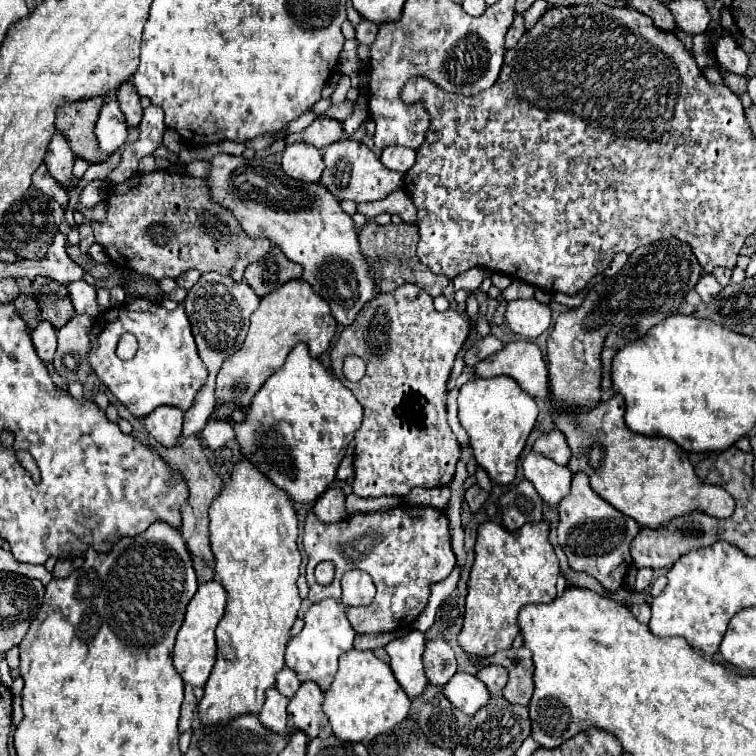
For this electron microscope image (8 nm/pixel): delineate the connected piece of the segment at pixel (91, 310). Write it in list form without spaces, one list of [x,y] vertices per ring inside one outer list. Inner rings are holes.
[[[85,280],[71,282],[69,284],[69,294],[71,294],[71,300],[73,300],[73,306],[75,306],[77,314],[89,314],[91,318],[95,318],[101,312],[99,304],[97,304],[97,292]]]

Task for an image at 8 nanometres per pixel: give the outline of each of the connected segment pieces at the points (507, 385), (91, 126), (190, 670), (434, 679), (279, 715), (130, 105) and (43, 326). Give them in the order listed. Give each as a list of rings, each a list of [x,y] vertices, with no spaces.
[[[507,376],[475,378],[459,388],[459,422],[465,428],[477,464],[487,470],[493,482],[509,484],[515,478],[519,454],[537,420],[537,404],[523,394],[521,386]]]
[[[95,96],[77,102],[63,102],[57,108],[55,128],[67,136],[73,152],[85,158],[89,164],[104,162],[108,158],[99,150],[95,136],[95,124],[105,102],[105,96]]]
[[[211,580],[211,582],[199,584],[199,590],[195,592],[195,596],[191,598],[191,602],[187,606],[185,620],[177,634],[177,642],[175,642],[175,650],[173,650],[173,664],[175,664],[175,670],[181,674],[183,682],[187,682],[191,686],[205,686],[205,682],[211,674],[211,668],[215,664],[215,652],[217,652],[215,628],[225,614],[225,602],[227,602],[227,596],[223,592],[223,586],[215,580]]]
[[[441,638],[429,640],[425,644],[423,664],[425,664],[425,674],[427,674],[429,682],[439,684],[439,686],[445,686],[449,682],[449,678],[457,672],[453,648]]]
[[[275,688],[267,690],[267,698],[265,698],[263,710],[259,714],[259,720],[273,734],[287,732],[287,704],[289,704],[289,700],[285,696],[281,696]]]
[[[129,80],[129,82],[123,82],[119,86],[119,92],[117,92],[117,102],[121,106],[121,112],[125,114],[125,120],[129,126],[137,126],[141,122],[141,114],[143,114],[143,108],[139,104],[139,94],[137,94],[137,88],[135,84]]]
[[[39,322],[39,326],[31,332],[31,340],[33,346],[37,350],[37,356],[43,362],[51,362],[53,354],[57,350],[57,336],[55,336],[55,328],[49,322]]]

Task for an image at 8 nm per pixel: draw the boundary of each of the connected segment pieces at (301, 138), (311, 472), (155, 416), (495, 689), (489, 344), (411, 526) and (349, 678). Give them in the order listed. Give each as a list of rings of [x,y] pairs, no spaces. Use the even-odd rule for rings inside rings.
[[[319,116],[305,130],[301,130],[297,134],[289,134],[289,144],[307,142],[307,144],[313,144],[319,150],[323,150],[325,146],[329,146],[329,144],[333,144],[333,142],[337,142],[341,138],[343,138],[341,122],[335,122],[329,116]]]
[[[299,342],[285,364],[253,396],[245,410],[245,420],[231,420],[231,426],[239,442],[239,454],[271,484],[285,490],[295,502],[313,502],[335,480],[337,466],[361,420],[363,406],[359,406],[351,390]]]
[[[161,406],[153,410],[147,418],[143,418],[145,430],[163,446],[173,446],[179,442],[181,426],[183,426],[183,412],[171,406]]]
[[[485,666],[477,672],[477,678],[481,682],[485,682],[485,686],[491,690],[491,694],[501,694],[509,676],[507,676],[507,670],[501,670],[501,666]]]
[[[485,336],[485,338],[475,340],[475,342],[471,344],[471,348],[465,352],[463,360],[465,360],[467,366],[475,366],[475,364],[481,362],[483,358],[487,358],[487,356],[495,354],[497,350],[501,350],[501,346],[503,346],[503,344],[501,344],[495,336]]]
[[[409,504],[395,510],[347,516],[335,524],[323,524],[315,518],[315,514],[309,514],[303,530],[303,548],[309,558],[305,574],[309,600],[313,604],[323,598],[335,598],[339,602],[339,580],[347,570],[359,568],[373,578],[377,588],[375,600],[365,608],[345,610],[347,620],[357,634],[385,634],[409,628],[425,608],[431,584],[445,580],[455,568],[455,554],[451,550],[445,512]],[[321,560],[331,560],[335,564],[335,580],[329,586],[317,584],[313,576],[313,570]]]
[[[349,650],[339,658],[339,672],[331,688],[325,692],[323,700],[323,712],[329,718],[329,724],[333,728],[333,734],[343,742],[371,742],[375,736],[389,732],[395,724],[399,724],[409,714],[409,698],[403,694],[403,688],[399,682],[395,682],[395,676],[387,662],[379,660],[373,650]]]

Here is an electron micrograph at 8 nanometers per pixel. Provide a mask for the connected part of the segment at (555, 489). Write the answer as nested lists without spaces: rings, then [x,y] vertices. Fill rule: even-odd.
[[[529,452],[529,456],[523,460],[523,472],[543,502],[551,508],[557,508],[559,502],[571,492],[573,474],[567,470],[567,466],[559,466],[541,454]]]

